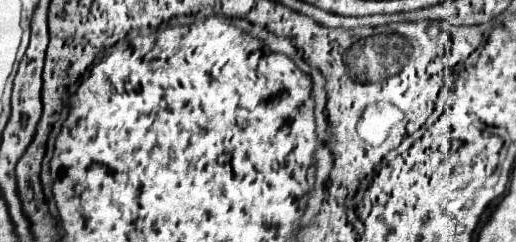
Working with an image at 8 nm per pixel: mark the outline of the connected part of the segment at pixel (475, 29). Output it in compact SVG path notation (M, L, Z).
M440 21L440 31L446 32L452 42L450 52L455 58L456 64L465 61L472 53L473 47L479 47L484 39L484 28L486 25L461 26L450 25L447 21Z

